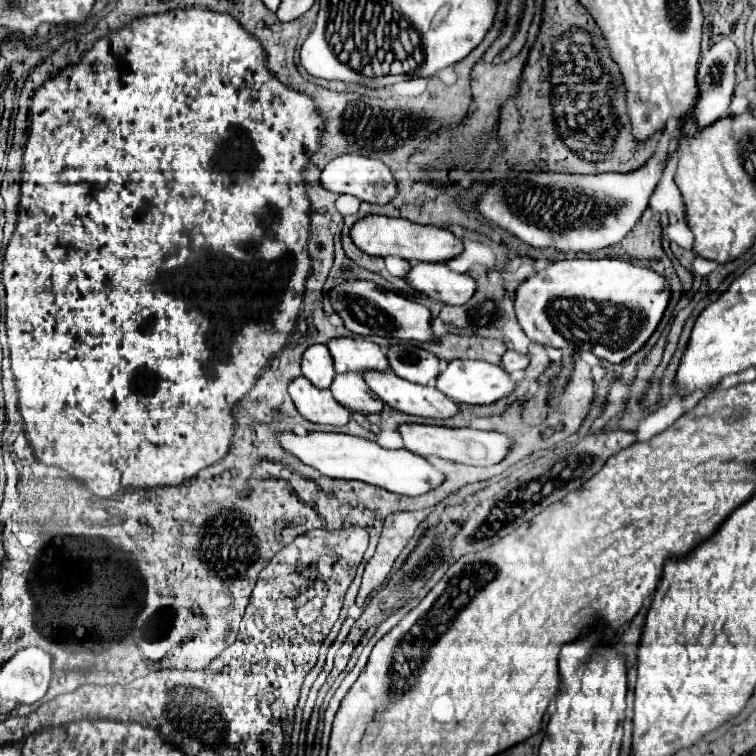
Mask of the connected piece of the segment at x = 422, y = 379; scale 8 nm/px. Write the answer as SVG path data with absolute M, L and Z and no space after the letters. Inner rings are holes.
M395 343L389 347L389 365L395 375L419 385L433 385L439 375L439 359L429 351L411 343Z

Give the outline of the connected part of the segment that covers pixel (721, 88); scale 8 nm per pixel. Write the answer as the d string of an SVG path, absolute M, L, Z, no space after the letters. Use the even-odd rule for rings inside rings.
M727 37L719 39L709 51L703 53L701 63L699 63L699 73L697 73L701 99L699 99L699 103L693 109L695 123L693 123L693 119L691 119L691 123L685 123L685 131L693 133L695 127L711 125L713 121L721 119L727 113L727 107L729 107L731 97L733 97L733 89L735 89L735 65L737 65L737 47Z

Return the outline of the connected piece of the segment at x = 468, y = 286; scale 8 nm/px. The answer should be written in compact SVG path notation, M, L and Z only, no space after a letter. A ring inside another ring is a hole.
M417 263L411 267L407 281L421 293L445 305L465 305L477 291L477 283L469 275L451 271L443 263Z

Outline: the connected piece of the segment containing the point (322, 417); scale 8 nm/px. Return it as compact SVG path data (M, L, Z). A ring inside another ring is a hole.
M297 377L289 385L289 395L297 407L297 411L313 423L329 423L329 425L345 425L351 417L351 411L339 405L331 391L323 391L313 387L305 377Z

